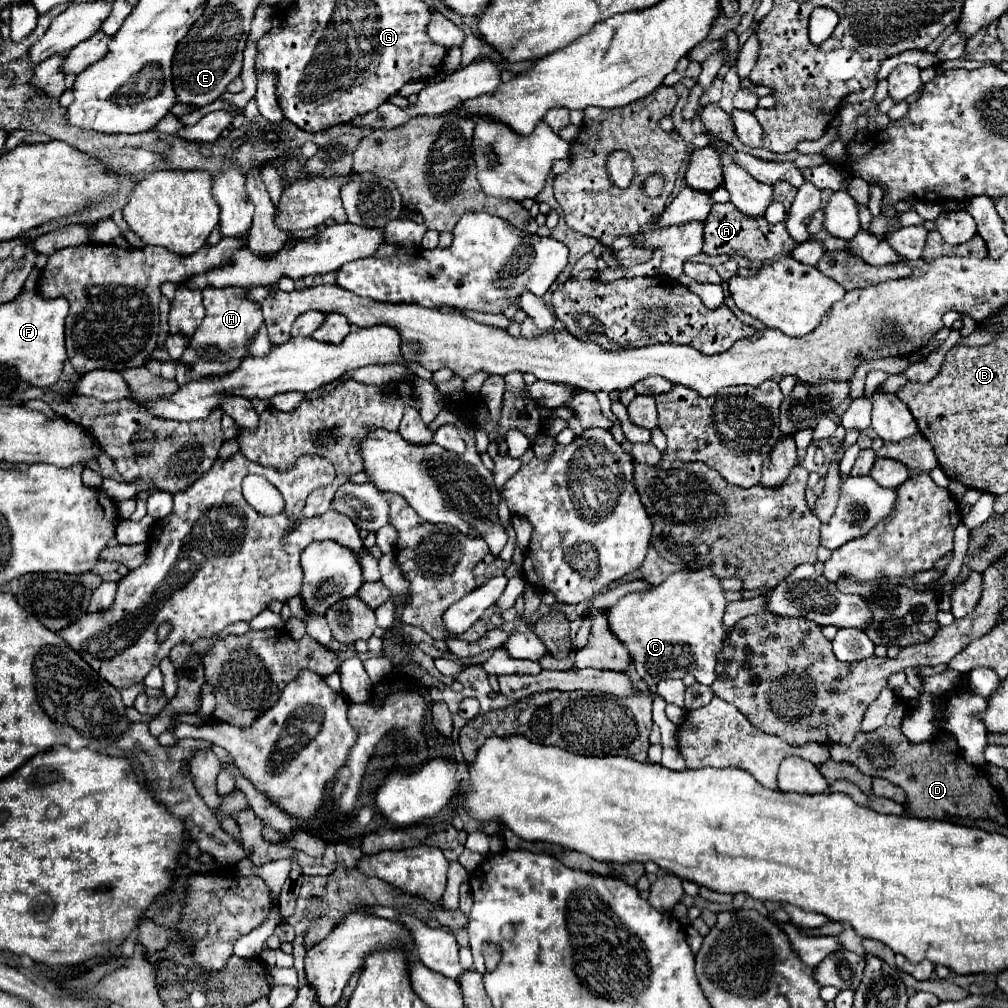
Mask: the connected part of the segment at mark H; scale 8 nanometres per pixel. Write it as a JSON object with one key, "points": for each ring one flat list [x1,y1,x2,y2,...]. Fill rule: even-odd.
{"points":[[206,288,204,294,204,308,206,316,192,336,192,348,198,352,204,352,206,348,216,348,230,360,242,360,248,354,248,346,252,338,256,336,260,324,264,324,260,316,260,306,256,302,246,300,246,288]]}

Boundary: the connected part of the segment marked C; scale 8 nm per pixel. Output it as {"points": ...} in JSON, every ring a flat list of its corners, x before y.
{"points":[[702,568,698,572,674,572,670,574,662,584,652,586,648,592,630,592,622,596,616,606,606,610,608,616,608,628,610,632,628,648,632,664,636,666,638,676,648,684,650,690,656,690,656,684,662,678,684,678,688,672,696,676,700,684,710,686,716,678,716,654,720,652,720,646,728,638,722,616,726,610,726,598,724,590,720,586,720,580,712,576,708,568]]}

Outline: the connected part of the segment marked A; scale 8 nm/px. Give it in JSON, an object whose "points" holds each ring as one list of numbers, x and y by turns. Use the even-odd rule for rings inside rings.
{"points":[[732,202,726,204,714,204,712,212,708,214,706,222,704,222,704,248,702,252,708,256,718,256,718,254,740,254,750,258,752,262,766,262,776,258,782,252,790,252,794,246,798,246,788,232,784,232,784,222,778,224,770,224,766,218,760,220,752,220,748,216,744,216,740,210,736,210,736,206]]}

